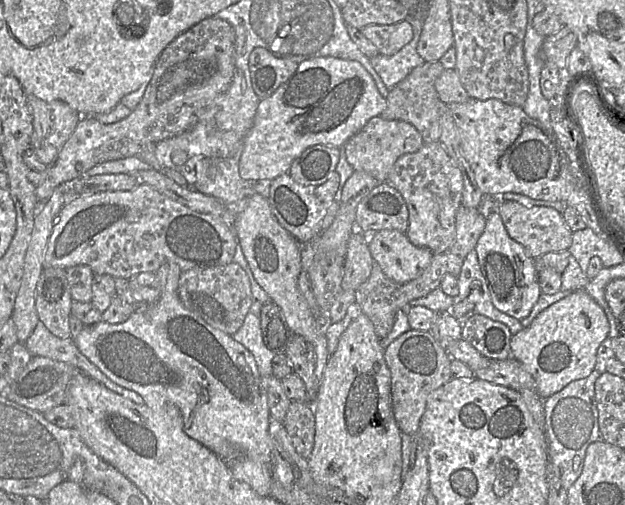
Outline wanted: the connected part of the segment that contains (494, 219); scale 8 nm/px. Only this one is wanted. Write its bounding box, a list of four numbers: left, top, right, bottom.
[474,213,541,320]

